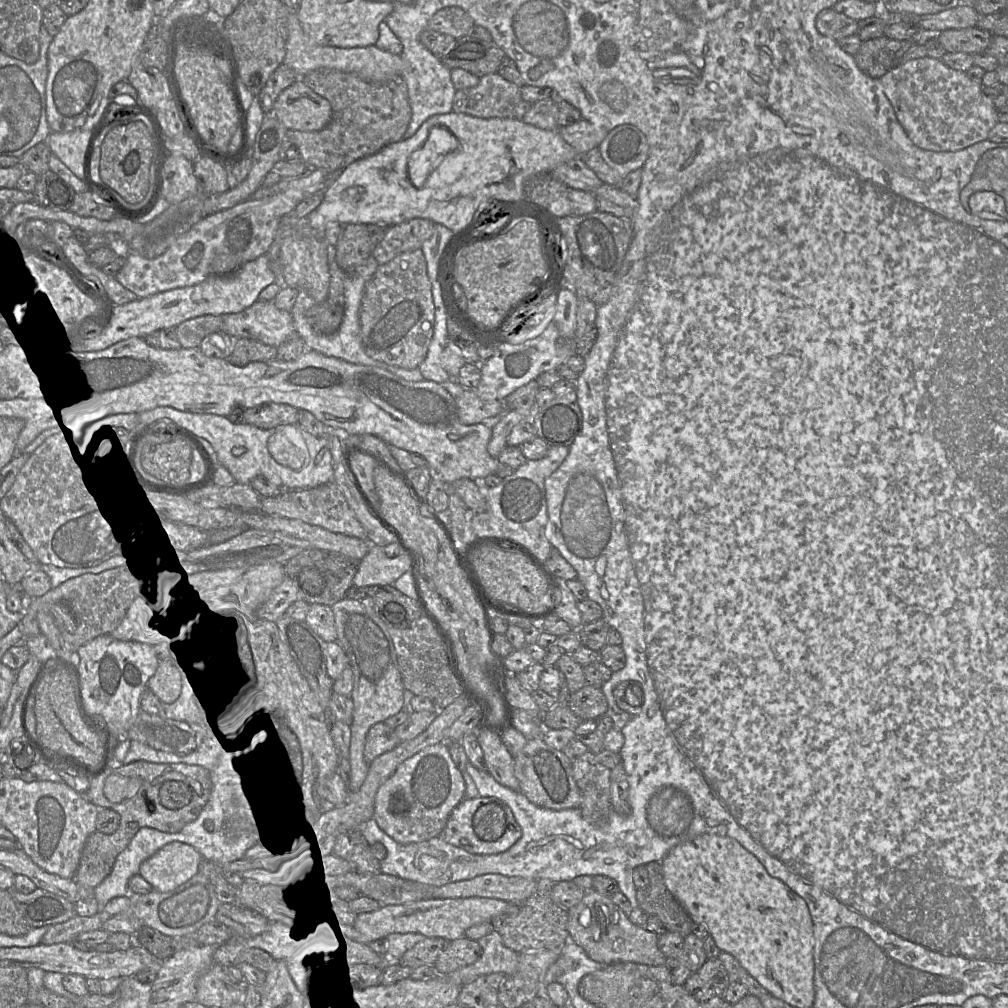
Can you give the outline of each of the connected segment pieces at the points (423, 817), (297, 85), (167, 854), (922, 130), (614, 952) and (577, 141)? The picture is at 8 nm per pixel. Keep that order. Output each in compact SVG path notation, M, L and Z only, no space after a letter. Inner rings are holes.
M447 743L430 745L401 763L379 787L375 796L376 823L400 844L410 844L441 836L449 816L465 799L466 785L453 762Z
M298 78L276 99L273 116L288 130L319 131L330 123L332 107L326 98L314 92Z
M171 842L143 861L139 874L159 892L170 892L199 871L202 855L193 846Z
M928 56L918 59L909 60L904 64L898 65L885 75L880 78L882 83L884 93L889 99L896 117L902 127L904 128L905 132L907 133L908 137L911 141L919 148L934 152L951 152L951 151L958 151L965 149L973 144L978 142L984 141L988 138L988 134L990 130L996 125L998 122L997 118L997 109L993 106L993 104L989 101L987 97L983 94L983 86L982 83L977 83L971 80L966 72L954 70L948 66L946 66L941 59L934 59Z
M587 891L576 906L568 910L567 928L570 941L582 947L587 955L602 965L633 962L649 966L665 965L667 957L658 947L658 935L633 924L629 917L597 891Z
M584 119L558 127L563 139L572 146L579 155L584 155L593 148L598 148L610 131L594 126Z

